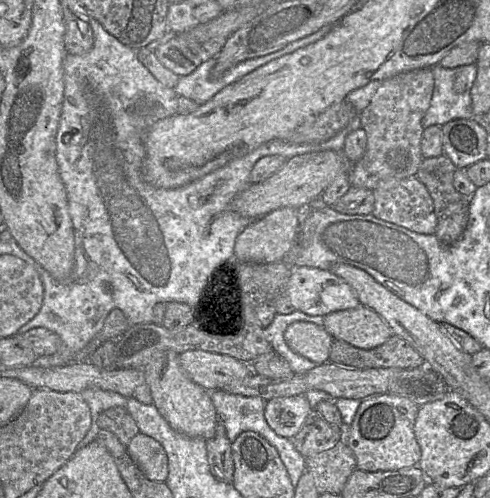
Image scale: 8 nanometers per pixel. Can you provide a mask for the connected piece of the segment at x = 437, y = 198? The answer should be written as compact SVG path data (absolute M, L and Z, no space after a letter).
M445 155L424 158L415 176L427 188L434 205L434 213L437 218L435 236L443 247L454 246L463 236L469 222L470 197L459 193L453 186L456 166Z

